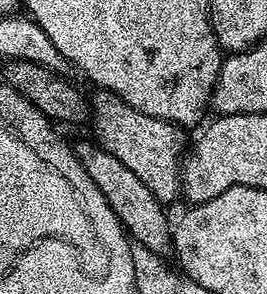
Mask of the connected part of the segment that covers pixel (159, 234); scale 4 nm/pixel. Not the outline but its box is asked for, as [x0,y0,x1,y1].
[74,140,172,255]

